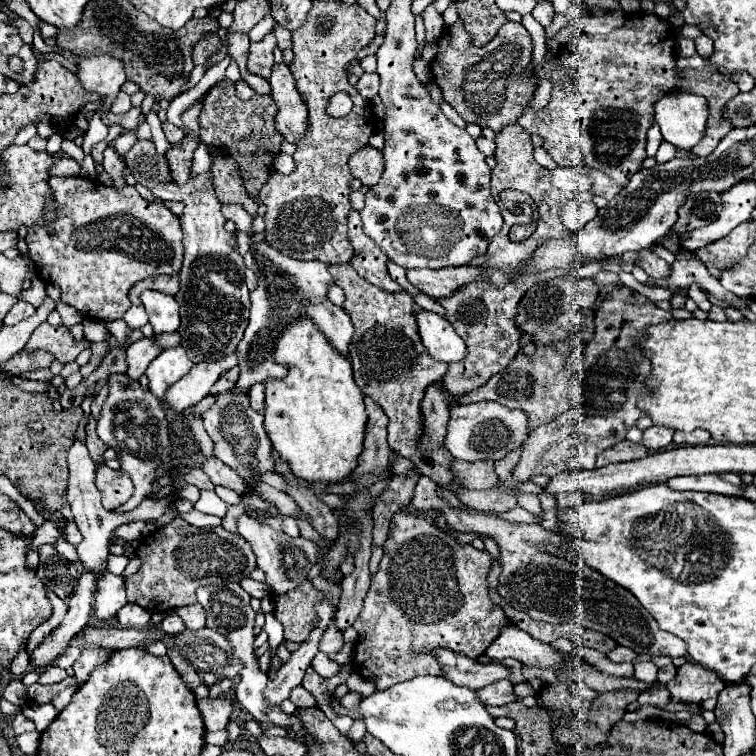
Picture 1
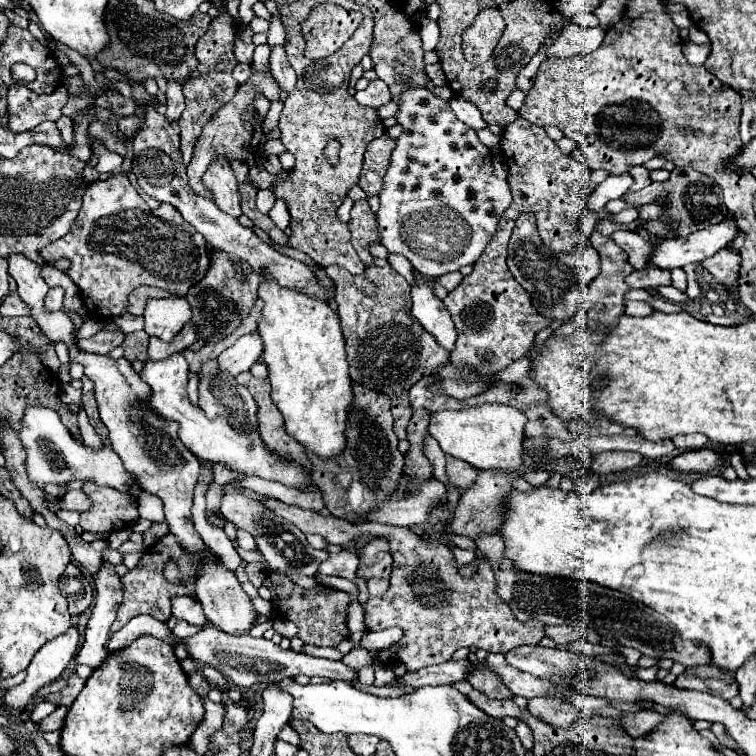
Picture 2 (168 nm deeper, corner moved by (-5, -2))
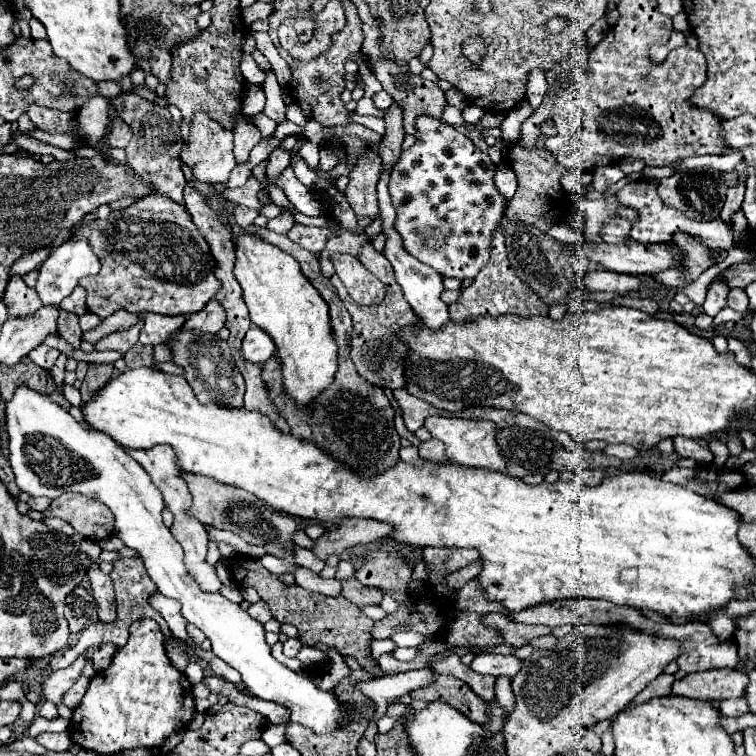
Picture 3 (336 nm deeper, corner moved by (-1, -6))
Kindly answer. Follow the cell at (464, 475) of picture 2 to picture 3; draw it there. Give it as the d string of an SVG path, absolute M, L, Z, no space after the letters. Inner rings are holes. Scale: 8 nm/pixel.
M431 438L431 440L419 444L419 456L427 458L431 462L441 462L441 460L445 460L445 446L443 446L443 442Z

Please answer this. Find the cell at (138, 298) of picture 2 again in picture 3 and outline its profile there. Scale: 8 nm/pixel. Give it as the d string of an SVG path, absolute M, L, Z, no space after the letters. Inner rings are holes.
M117 310L117 312L111 314L109 318L101 320L101 324L99 324L97 328L93 328L93 330L89 330L89 332L83 332L81 340L95 344L95 342L99 342L99 338L103 338L103 336L107 336L107 334L113 334L113 332L117 332L117 330L127 330L127 328L131 328L131 326L137 322L139 316L141 316L141 314L129 314L127 310Z

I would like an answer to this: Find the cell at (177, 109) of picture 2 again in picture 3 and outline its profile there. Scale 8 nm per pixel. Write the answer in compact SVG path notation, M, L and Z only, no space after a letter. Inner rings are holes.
M155 48L155 50L151 50L149 64L151 64L151 72L159 78L159 82L165 84L171 74L171 54L163 48Z

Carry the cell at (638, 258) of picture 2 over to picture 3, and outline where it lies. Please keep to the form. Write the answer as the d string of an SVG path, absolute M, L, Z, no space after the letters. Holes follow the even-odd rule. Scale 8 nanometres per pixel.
M615 217L601 228L601 237L609 244L623 244L629 238L631 223L623 218Z

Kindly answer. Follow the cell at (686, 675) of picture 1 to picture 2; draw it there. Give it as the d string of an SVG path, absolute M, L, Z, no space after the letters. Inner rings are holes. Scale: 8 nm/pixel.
M713 664L687 668L683 674L677 676L675 686L677 688L687 688L687 690L717 694L723 700L731 700L733 696L739 694L739 686L737 686L735 678L733 678L733 674L727 676L723 670L715 668ZM735 686L737 686L737 690L735 690Z

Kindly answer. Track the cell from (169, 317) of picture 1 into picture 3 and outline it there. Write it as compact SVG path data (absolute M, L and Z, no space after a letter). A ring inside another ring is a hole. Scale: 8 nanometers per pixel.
M147 312L143 320L145 320L145 326L141 330L139 342L151 344L151 346L165 344L167 336L185 324L185 316L163 316L163 314L153 314L153 312Z

